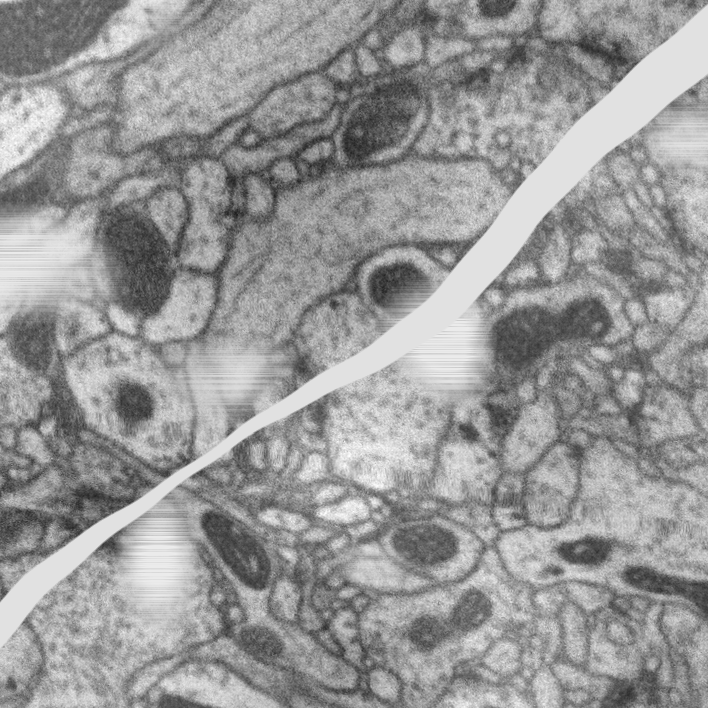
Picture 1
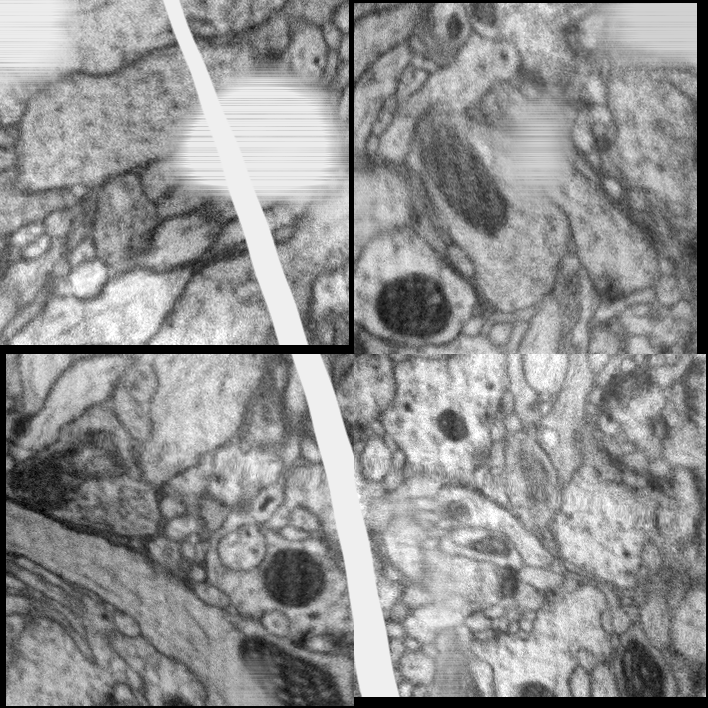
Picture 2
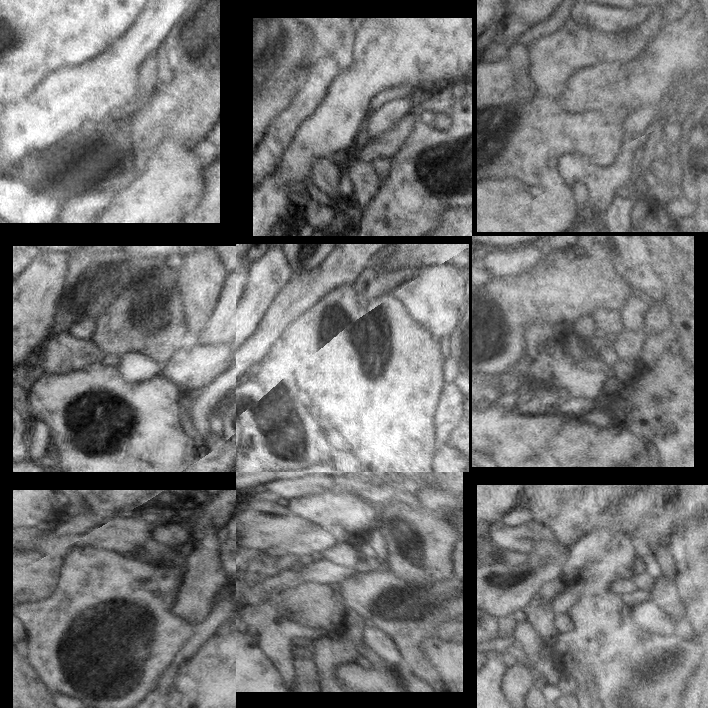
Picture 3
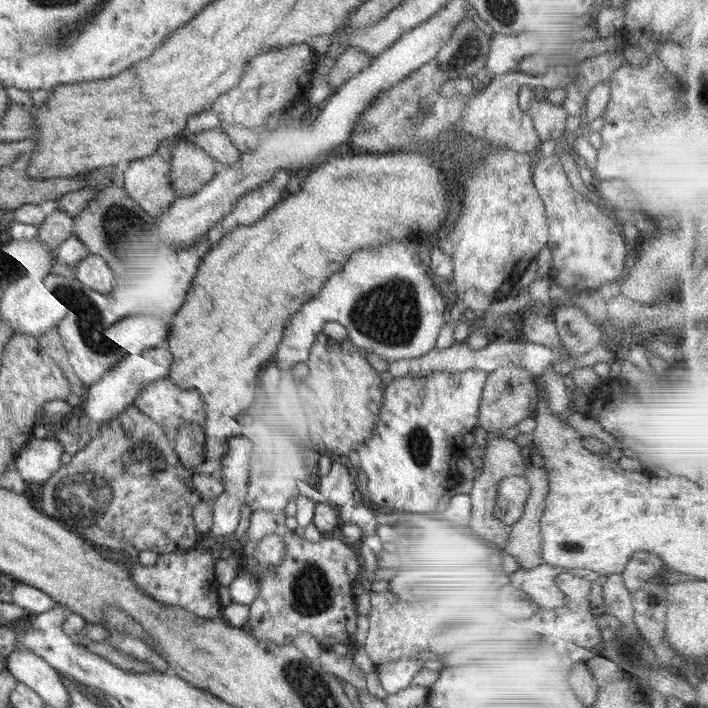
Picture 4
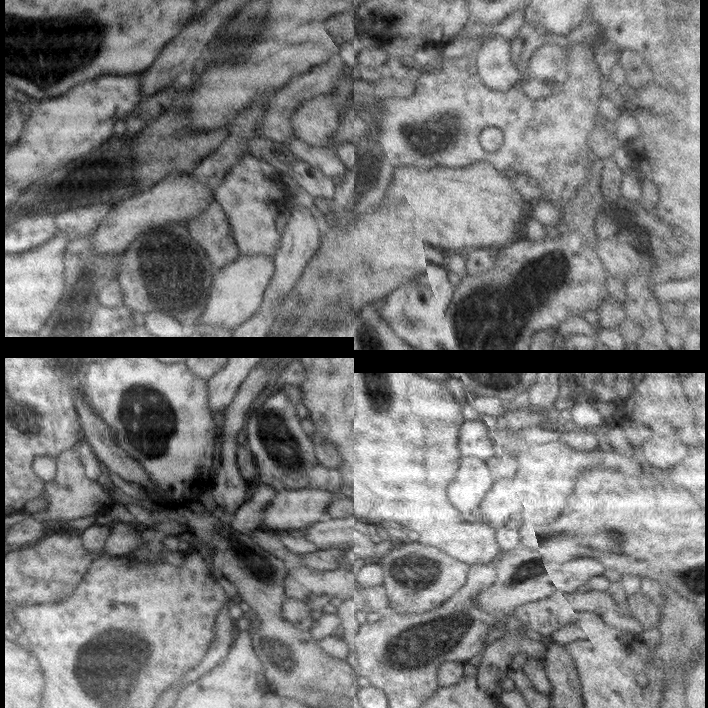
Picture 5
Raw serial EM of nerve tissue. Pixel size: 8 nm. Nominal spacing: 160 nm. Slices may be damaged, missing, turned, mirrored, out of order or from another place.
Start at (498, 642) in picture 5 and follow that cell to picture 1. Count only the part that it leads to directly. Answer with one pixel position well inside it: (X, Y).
(504, 656)

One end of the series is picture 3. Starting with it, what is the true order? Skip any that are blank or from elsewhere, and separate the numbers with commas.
3, 5, 1, 4, 2

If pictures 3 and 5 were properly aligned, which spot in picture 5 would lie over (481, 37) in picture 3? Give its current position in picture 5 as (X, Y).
(463, 26)

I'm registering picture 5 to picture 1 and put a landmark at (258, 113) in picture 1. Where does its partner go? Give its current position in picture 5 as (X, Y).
(273, 113)

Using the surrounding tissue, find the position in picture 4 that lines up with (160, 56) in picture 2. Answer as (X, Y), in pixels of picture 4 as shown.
(133, 52)

